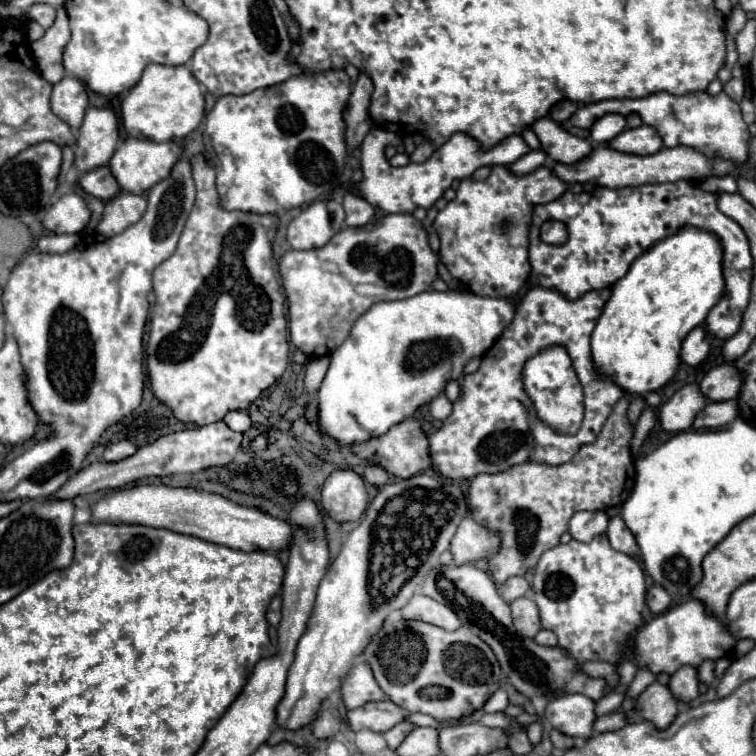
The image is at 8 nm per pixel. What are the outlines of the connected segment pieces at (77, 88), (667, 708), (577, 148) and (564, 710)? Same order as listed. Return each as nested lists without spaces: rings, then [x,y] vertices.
[[[63,77],[57,85],[53,85],[51,109],[73,131],[77,131],[81,127],[85,107],[87,107],[87,93],[85,93],[85,87],[79,79]]]
[[[651,683],[637,699],[635,699],[635,711],[643,721],[653,723],[657,729],[665,729],[673,723],[677,717],[679,705],[671,697],[667,685]]]
[[[549,117],[535,121],[533,131],[541,141],[541,149],[557,163],[577,163],[577,159],[583,159],[591,151],[591,145],[585,139],[567,133]]]
[[[563,693],[547,703],[545,719],[565,735],[591,737],[595,723],[595,701],[579,693]]]

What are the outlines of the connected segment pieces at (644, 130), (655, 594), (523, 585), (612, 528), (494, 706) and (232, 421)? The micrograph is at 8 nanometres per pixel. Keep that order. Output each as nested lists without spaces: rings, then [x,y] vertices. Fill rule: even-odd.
[[[641,125],[635,129],[623,129],[607,145],[615,151],[631,153],[631,155],[651,155],[663,147],[661,137],[649,125]]]
[[[653,585],[647,591],[647,605],[657,615],[657,613],[663,613],[671,605],[671,597],[669,597],[669,593],[661,585]]]
[[[509,577],[503,585],[499,585],[499,595],[507,603],[513,603],[515,599],[523,597],[527,591],[529,591],[529,585],[527,585],[525,577]]]
[[[613,517],[609,521],[609,527],[607,527],[605,535],[609,537],[609,543],[611,543],[613,549],[617,549],[617,551],[621,551],[625,555],[631,555],[631,557],[637,555],[639,547],[637,547],[637,543],[633,539],[633,533],[625,527],[621,517]]]
[[[497,689],[491,699],[485,703],[483,711],[485,713],[497,713],[497,711],[505,711],[509,707],[509,699],[507,699],[507,691],[505,689]]]
[[[229,411],[223,421],[225,421],[225,425],[227,425],[229,429],[233,429],[233,431],[237,431],[237,433],[245,433],[245,431],[251,429],[251,419],[249,419],[249,415],[243,413],[243,411]]]

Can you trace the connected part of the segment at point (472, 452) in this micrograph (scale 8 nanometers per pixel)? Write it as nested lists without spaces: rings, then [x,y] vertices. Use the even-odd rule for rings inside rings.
[[[529,289],[529,293],[517,305],[513,321],[493,343],[493,347],[481,357],[479,369],[473,375],[463,377],[461,397],[453,403],[453,413],[449,419],[441,429],[429,435],[429,457],[443,477],[459,481],[471,479],[479,473],[501,473],[529,459],[547,465],[561,465],[567,463],[581,445],[595,441],[613,409],[613,403],[623,397],[623,391],[615,383],[597,377],[589,349],[595,321],[599,319],[609,295],[609,289],[601,289],[589,291],[575,301],[567,301],[553,289]],[[551,343],[561,343],[567,347],[575,373],[583,385],[585,417],[579,433],[573,437],[557,435],[545,425],[545,443],[541,439],[541,447],[535,447],[531,429],[539,423],[539,419],[521,387],[521,369],[529,357],[549,347]]]

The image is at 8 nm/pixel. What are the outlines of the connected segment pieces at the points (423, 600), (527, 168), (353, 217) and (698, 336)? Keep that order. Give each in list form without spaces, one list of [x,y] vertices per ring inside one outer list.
[[[415,593],[409,599],[409,603],[403,607],[403,617],[405,619],[421,619],[425,623],[433,623],[447,631],[455,631],[463,625],[453,609],[449,609],[445,603],[429,599],[427,595],[421,595],[421,593]]]
[[[531,151],[529,155],[525,155],[519,161],[515,161],[509,167],[509,171],[513,175],[527,175],[527,173],[533,173],[535,169],[539,169],[541,165],[547,165],[547,163],[549,163],[549,159],[547,159],[547,155],[543,151]]]
[[[347,193],[343,197],[343,207],[345,207],[345,215],[347,215],[345,223],[351,227],[361,227],[361,225],[369,223],[375,213],[373,205],[369,205],[365,199],[361,199],[353,193]]]
[[[695,327],[683,341],[681,361],[687,365],[699,365],[709,353],[709,337],[703,327]]]

